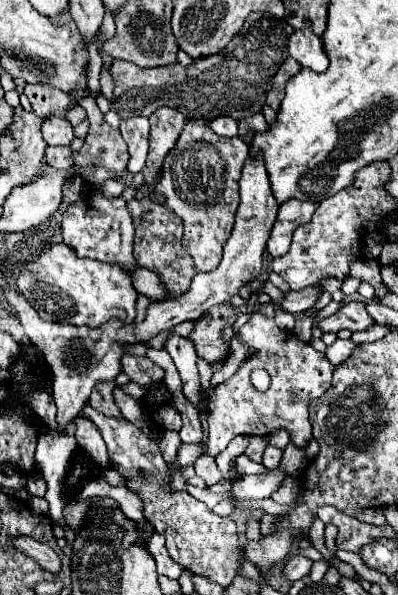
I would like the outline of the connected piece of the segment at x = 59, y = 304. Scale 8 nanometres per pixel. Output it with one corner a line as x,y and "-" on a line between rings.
53,244
41,252
25,270
17,276
17,290
47,322
73,324
73,326
99,326
111,318
131,324
135,320
137,290
133,288
131,276
117,264
99,264
75,256
75,250
67,244

